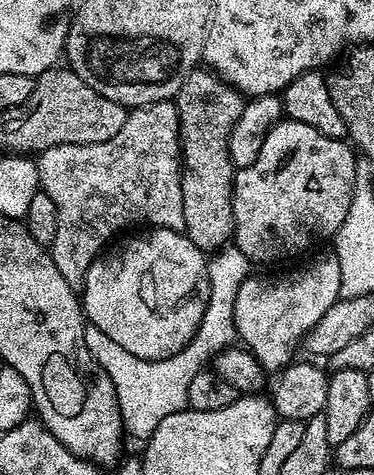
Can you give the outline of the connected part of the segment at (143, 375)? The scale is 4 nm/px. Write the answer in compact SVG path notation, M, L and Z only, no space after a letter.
M226 245L220 248L220 250L209 259L209 296L207 297L207 309L203 313L203 321L199 321L199 329L195 329L195 337L191 337L191 341L188 345L179 353L175 353L166 359L140 359L139 357L135 357L131 353L127 353L127 349L123 349L123 345L118 345L115 341L111 341L111 337L107 337L107 333L103 333L103 329L92 325L86 326L85 340L87 341L87 349L91 349L91 357L95 357L95 361L103 369L103 373L107 373L107 377L111 377L111 385L115 385L115 397L119 401L121 425L128 434L130 431L135 438L141 439L140 441L148 440L149 436L155 433L155 429L159 429L159 421L165 420L166 417L171 417L171 413L179 413L180 411L186 410L189 406L189 402L187 401L187 389L190 388L191 380L195 378L195 373L206 370L206 368L210 366L211 360L213 360L224 347L232 347L238 342L237 330L235 329L235 293L239 293L239 285L243 285L243 281L249 274L251 274L251 260L235 245Z

